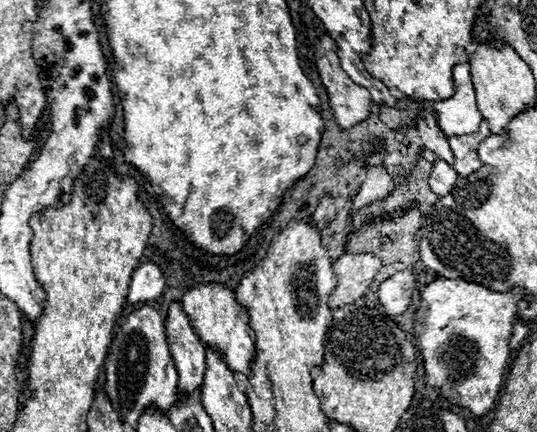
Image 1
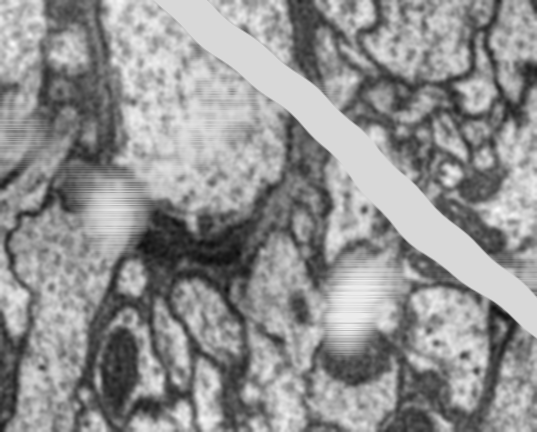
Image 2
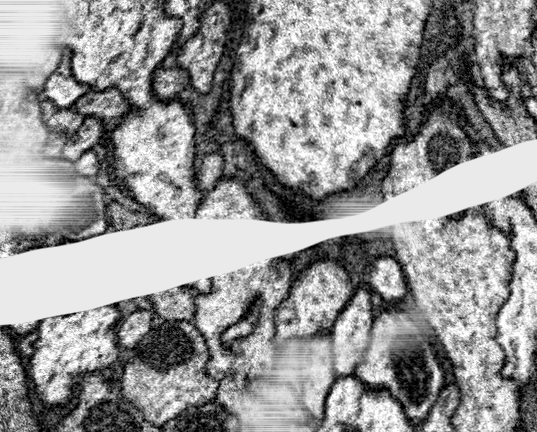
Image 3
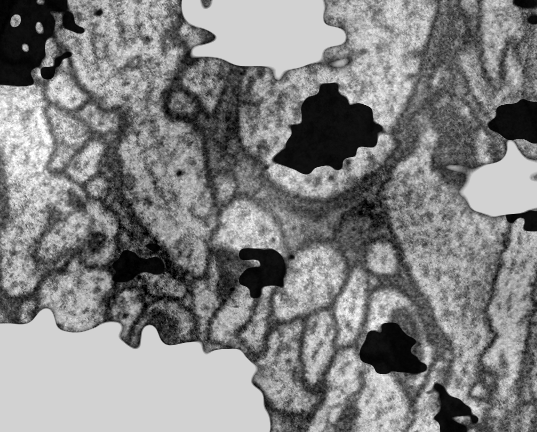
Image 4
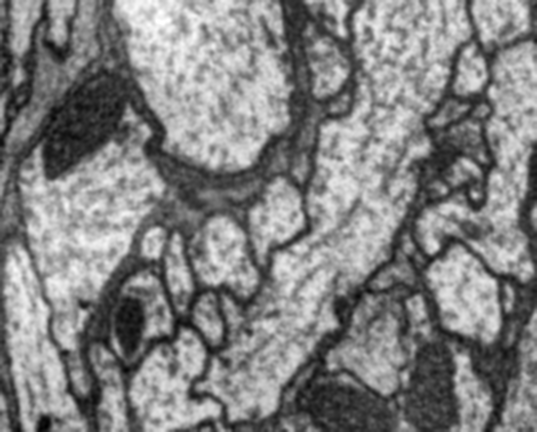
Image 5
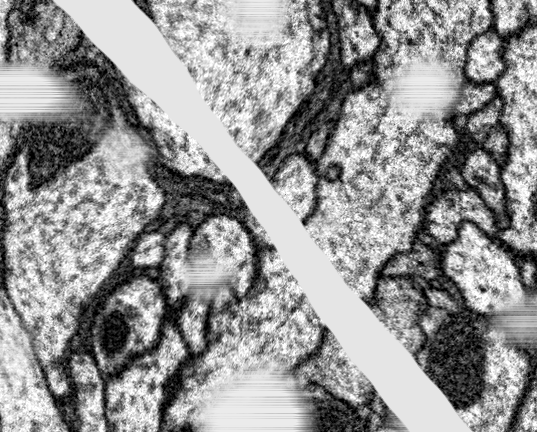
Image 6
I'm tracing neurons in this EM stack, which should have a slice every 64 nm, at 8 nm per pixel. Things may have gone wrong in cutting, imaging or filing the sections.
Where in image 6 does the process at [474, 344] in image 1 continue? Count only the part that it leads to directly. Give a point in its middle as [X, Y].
[485, 270]

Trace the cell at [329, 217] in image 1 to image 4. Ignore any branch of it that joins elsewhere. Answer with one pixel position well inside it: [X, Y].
[225, 188]

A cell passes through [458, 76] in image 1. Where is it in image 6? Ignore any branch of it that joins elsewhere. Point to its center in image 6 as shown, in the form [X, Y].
[484, 56]

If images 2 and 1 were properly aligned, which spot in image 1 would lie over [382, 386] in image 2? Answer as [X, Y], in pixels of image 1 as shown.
[395, 377]

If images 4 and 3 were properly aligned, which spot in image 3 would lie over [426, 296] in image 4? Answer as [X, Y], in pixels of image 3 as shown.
[431, 317]

